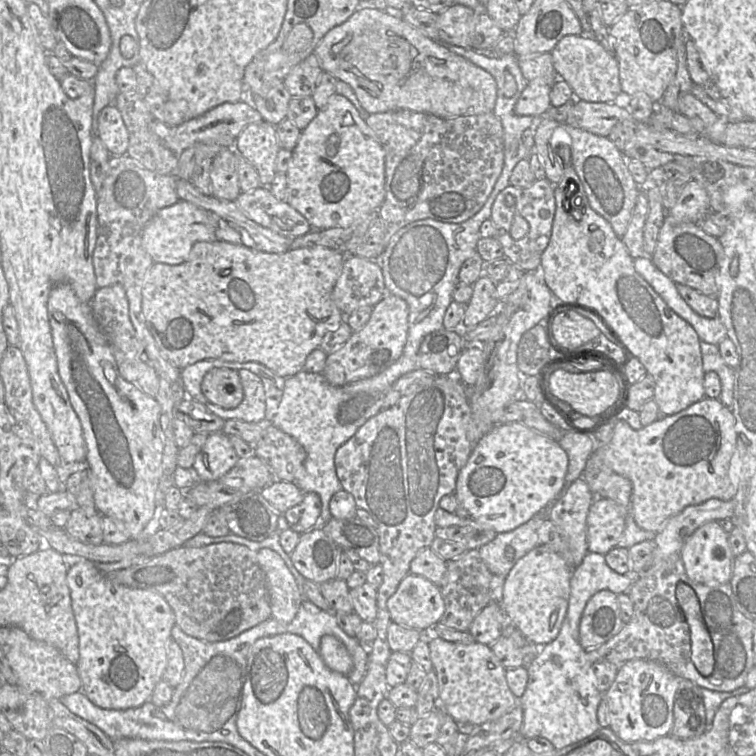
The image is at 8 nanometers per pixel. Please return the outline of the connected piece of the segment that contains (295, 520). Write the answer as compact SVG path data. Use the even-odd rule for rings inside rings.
M314 492L305 493L303 501L282 513L283 526L304 533L321 526L322 502Z

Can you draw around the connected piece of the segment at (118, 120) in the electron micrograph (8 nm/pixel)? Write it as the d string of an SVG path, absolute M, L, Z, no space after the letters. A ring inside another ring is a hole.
M109 105L103 108L97 119L96 136L111 155L124 155L129 145L129 133L120 111Z

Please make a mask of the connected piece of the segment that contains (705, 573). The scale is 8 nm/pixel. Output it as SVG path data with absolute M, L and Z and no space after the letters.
M710 521L686 540L680 551L688 578L708 586L729 583L734 556L728 543L728 532L718 521Z

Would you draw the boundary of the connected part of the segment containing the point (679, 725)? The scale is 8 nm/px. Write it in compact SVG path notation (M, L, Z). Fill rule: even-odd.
M680 679L674 699L674 723L670 734L680 739L702 735L725 699L744 694L749 690L741 687L730 692L718 692Z

